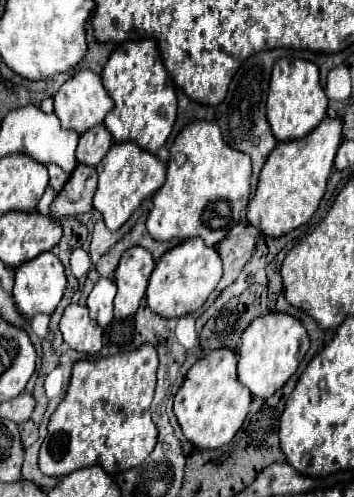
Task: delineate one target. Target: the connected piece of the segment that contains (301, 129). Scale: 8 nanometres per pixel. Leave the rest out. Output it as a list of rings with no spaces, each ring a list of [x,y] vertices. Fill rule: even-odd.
[[[297,58],[278,59],[270,77],[266,109],[268,109],[268,123],[278,141],[292,141],[308,135],[326,117],[328,109],[328,99],[320,87],[318,67],[310,61]]]

